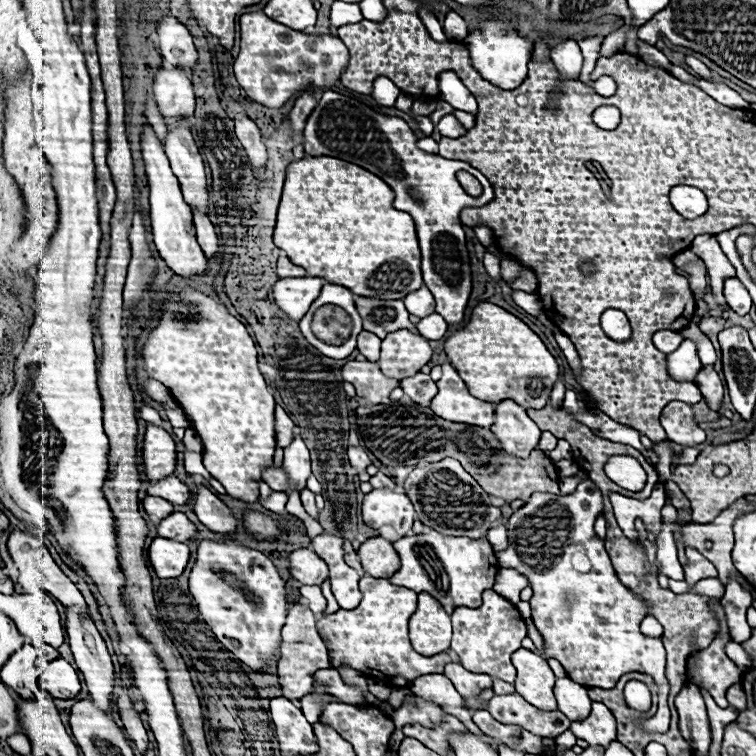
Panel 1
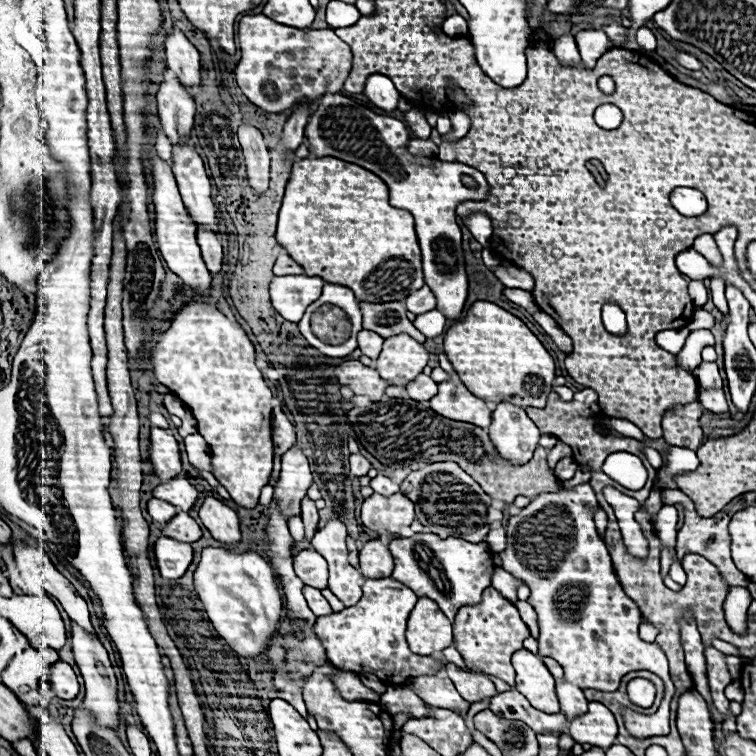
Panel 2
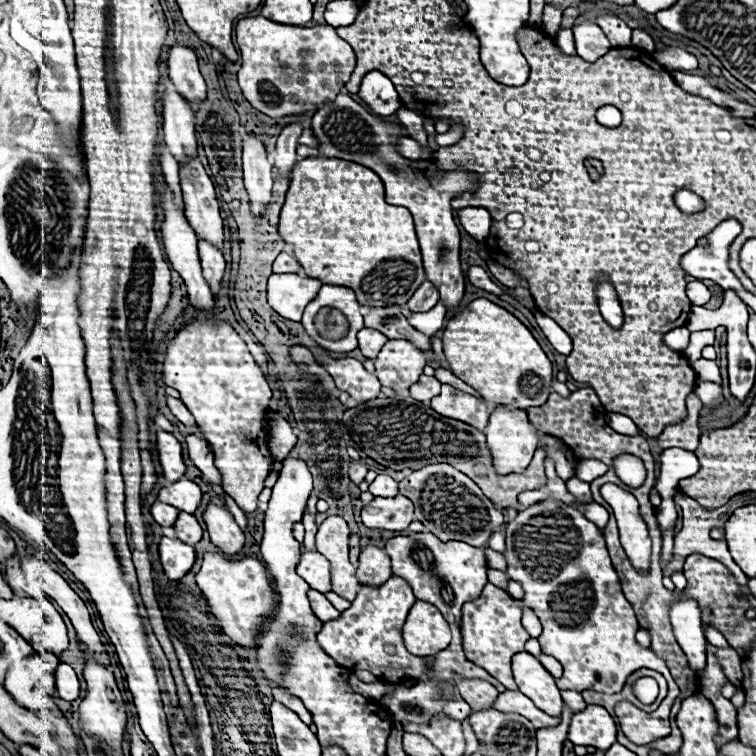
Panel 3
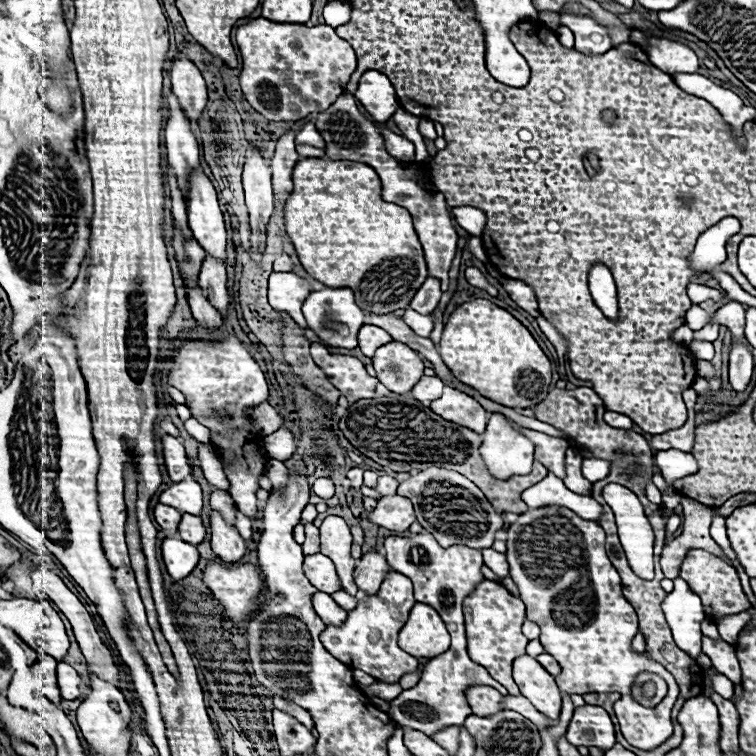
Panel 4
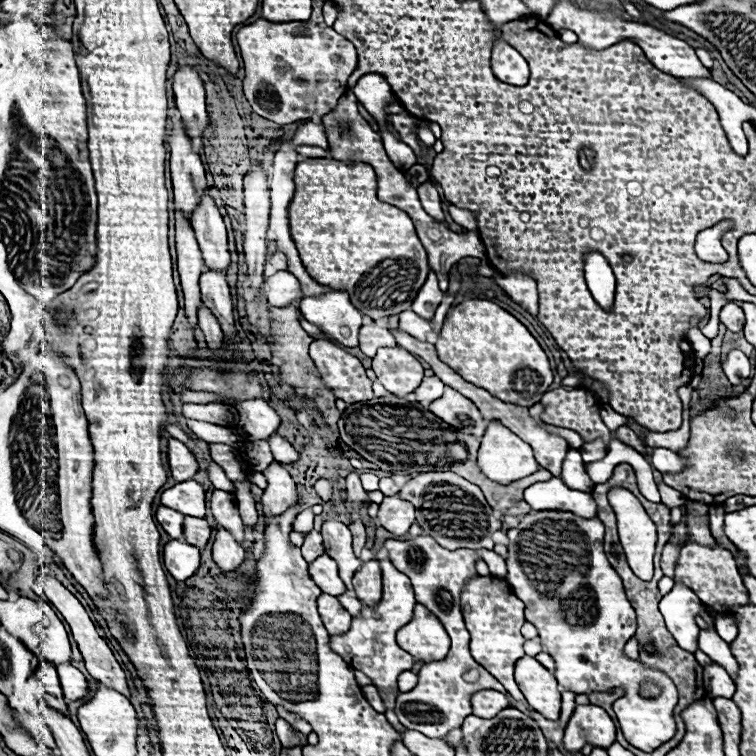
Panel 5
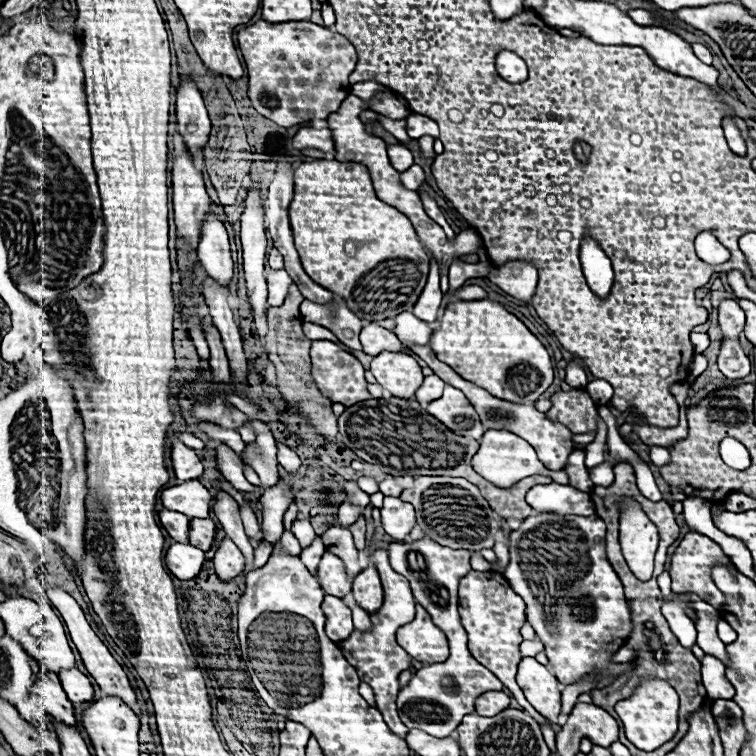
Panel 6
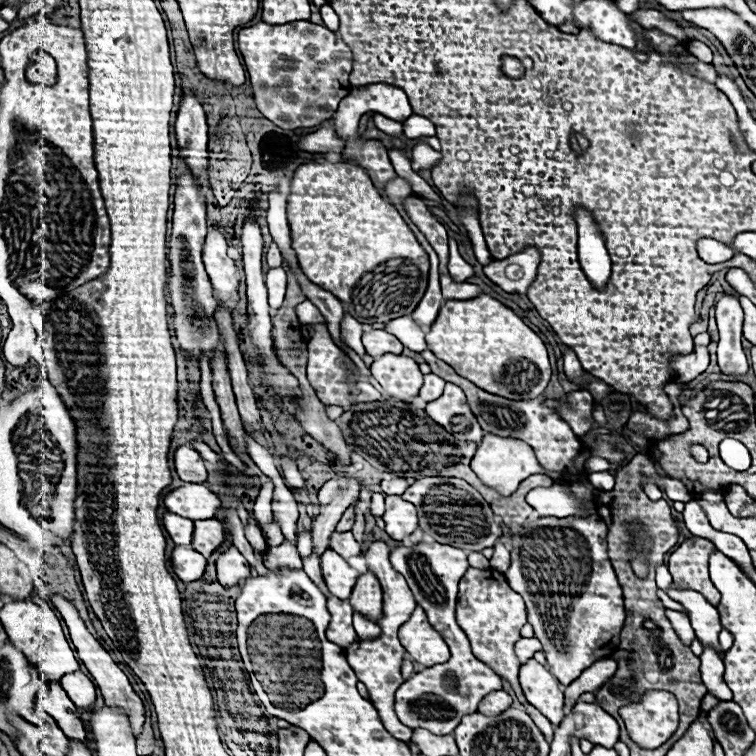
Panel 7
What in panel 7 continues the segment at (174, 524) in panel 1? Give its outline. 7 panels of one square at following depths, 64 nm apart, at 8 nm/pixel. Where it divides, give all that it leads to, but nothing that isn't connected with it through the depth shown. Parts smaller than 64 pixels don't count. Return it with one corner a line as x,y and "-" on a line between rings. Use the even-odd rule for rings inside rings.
198,520
194,522
192,546
198,548
206,558
224,542
224,526
218,520

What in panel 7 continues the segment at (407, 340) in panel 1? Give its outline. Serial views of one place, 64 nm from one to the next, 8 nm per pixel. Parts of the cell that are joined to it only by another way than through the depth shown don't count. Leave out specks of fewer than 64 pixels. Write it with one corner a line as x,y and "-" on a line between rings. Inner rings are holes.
384,354
372,362
370,372
396,400
410,402
420,392
422,372
418,364
408,356

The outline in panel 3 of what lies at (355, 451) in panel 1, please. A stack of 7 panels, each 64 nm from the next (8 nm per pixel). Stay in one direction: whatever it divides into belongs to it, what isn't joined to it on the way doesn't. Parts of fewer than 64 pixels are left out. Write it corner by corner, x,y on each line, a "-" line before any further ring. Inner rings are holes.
352,460
352,464
350,464
350,478
352,478
352,482
360,484
364,480
366,472
368,472
368,468
366,468
366,464
362,460

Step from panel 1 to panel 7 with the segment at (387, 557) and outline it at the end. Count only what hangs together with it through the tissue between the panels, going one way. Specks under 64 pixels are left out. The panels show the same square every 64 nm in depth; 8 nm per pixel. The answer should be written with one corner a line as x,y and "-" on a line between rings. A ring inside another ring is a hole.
372,572
358,576
350,596
350,604
356,612
364,614
372,622
382,618
382,588

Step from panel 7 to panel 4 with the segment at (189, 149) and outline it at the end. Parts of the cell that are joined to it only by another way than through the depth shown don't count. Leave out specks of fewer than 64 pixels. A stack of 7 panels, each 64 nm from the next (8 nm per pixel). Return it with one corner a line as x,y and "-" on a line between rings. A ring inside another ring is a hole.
176,54
172,58
172,70
170,70
170,80
172,80
172,90
178,96
178,102
182,104
182,110
186,116
190,116
192,124
196,126
202,108
206,106
206,82
196,68
196,64
184,56

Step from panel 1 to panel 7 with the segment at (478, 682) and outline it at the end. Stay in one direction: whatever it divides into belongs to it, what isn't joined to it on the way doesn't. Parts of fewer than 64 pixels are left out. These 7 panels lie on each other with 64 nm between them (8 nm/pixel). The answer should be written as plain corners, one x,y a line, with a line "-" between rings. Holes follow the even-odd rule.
504,690
490,692
490,694
484,696
484,700
480,702
478,712
484,714
484,716
498,716
498,714
502,714
502,710
508,710
508,708
510,708
510,702
512,702
512,698
510,698

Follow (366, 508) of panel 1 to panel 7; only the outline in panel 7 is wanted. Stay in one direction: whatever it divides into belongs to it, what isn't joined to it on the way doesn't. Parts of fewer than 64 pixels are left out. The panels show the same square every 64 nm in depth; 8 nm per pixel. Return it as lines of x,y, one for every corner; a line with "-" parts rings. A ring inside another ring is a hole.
386,496
386,512
384,512
386,532
394,540
402,540
418,528
418,516
414,504
402,500
400,496

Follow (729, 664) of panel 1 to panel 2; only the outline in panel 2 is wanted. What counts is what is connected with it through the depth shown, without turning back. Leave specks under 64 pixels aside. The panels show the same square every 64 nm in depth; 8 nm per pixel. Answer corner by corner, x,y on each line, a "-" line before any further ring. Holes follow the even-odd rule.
708,646
704,650
704,656
706,656
706,678
710,684
714,706
720,712
728,712
730,700
724,696
724,688
728,684
732,684
732,676
726,666
726,656
722,652
718,652
714,646

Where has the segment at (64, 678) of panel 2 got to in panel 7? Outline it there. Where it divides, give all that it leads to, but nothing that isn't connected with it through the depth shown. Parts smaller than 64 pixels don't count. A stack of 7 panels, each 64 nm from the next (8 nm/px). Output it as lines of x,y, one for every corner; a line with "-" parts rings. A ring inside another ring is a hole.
78,670
78,672
62,676
60,684
66,690
66,694
70,696
70,700
76,704
76,708
86,708
86,710
92,708
92,704
96,700
96,692
94,692
94,684
88,680
88,676
84,676

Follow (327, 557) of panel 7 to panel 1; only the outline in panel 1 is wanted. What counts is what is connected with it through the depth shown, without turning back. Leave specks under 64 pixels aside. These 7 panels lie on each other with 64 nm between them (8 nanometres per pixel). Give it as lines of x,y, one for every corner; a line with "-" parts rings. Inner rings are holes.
310,548
288,554
288,570
302,584
322,584
328,578
328,566

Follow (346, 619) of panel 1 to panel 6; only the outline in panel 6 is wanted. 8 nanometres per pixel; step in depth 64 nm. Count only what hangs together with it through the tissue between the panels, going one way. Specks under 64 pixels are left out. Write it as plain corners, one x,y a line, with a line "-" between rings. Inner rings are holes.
376,550
374,552
374,558
372,558
374,566
378,568
380,572
380,578
382,578
382,586
384,586
384,604
380,606
378,612
370,614
370,630
368,632
362,632
360,638
358,638
358,630
354,630
346,640
340,640
338,642
338,648
342,650
344,658
358,670
360,678
372,686
374,694
376,694
376,704
378,704
378,710
382,712
386,724
390,726
392,732
396,732
398,736
404,736
406,738
406,732
408,728
400,722
398,718
398,712
396,712
396,696
398,696
398,674
406,668
410,668
410,662
412,658
396,644
396,630
402,626
402,624
408,624
410,620
414,620
414,596
412,596
412,590
410,590
410,584
408,580
394,572
390,562
388,562
388,552
386,550

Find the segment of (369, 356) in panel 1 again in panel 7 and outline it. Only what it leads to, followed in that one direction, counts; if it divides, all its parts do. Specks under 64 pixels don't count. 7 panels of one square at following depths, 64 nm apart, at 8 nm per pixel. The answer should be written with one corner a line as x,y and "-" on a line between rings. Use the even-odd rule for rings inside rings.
370,330
370,332
364,332
362,334
362,344
366,348
366,354
378,358
386,352
402,352
402,342
388,334
386,330

